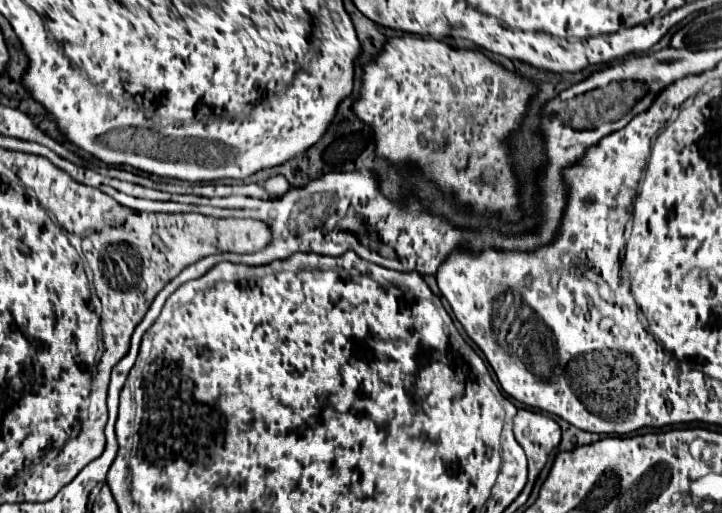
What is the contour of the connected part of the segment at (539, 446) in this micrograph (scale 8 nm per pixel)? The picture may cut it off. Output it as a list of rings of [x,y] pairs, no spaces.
[[[522,408],[514,418],[514,436],[528,456],[526,486],[532,486],[546,466],[552,450],[560,444],[560,426],[546,414]]]

